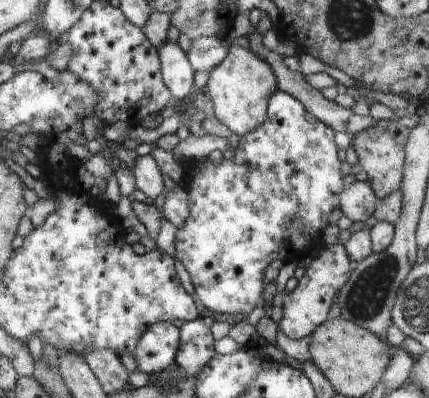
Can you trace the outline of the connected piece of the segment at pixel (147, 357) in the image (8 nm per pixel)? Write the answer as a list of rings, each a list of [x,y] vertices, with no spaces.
[[[159,322],[143,333],[132,355],[138,371],[149,375],[171,369],[179,349],[180,328],[169,322]]]

